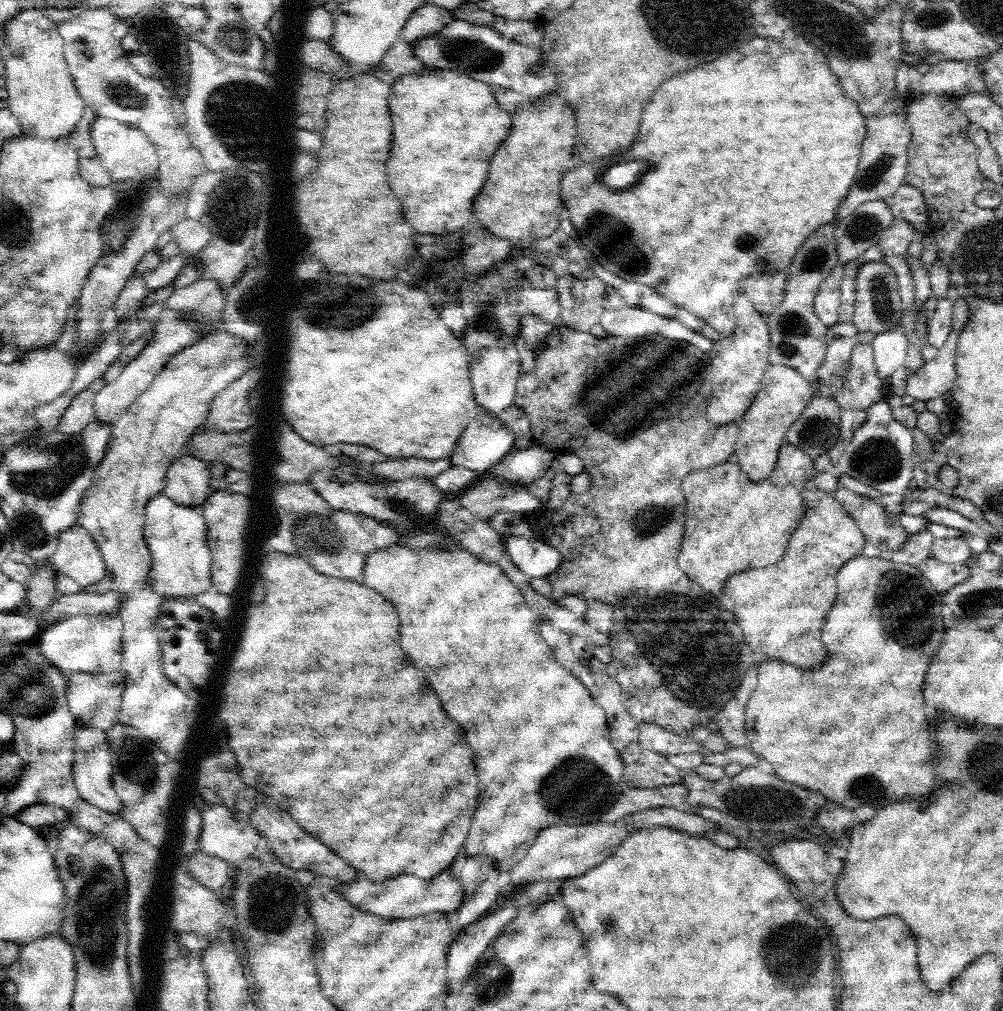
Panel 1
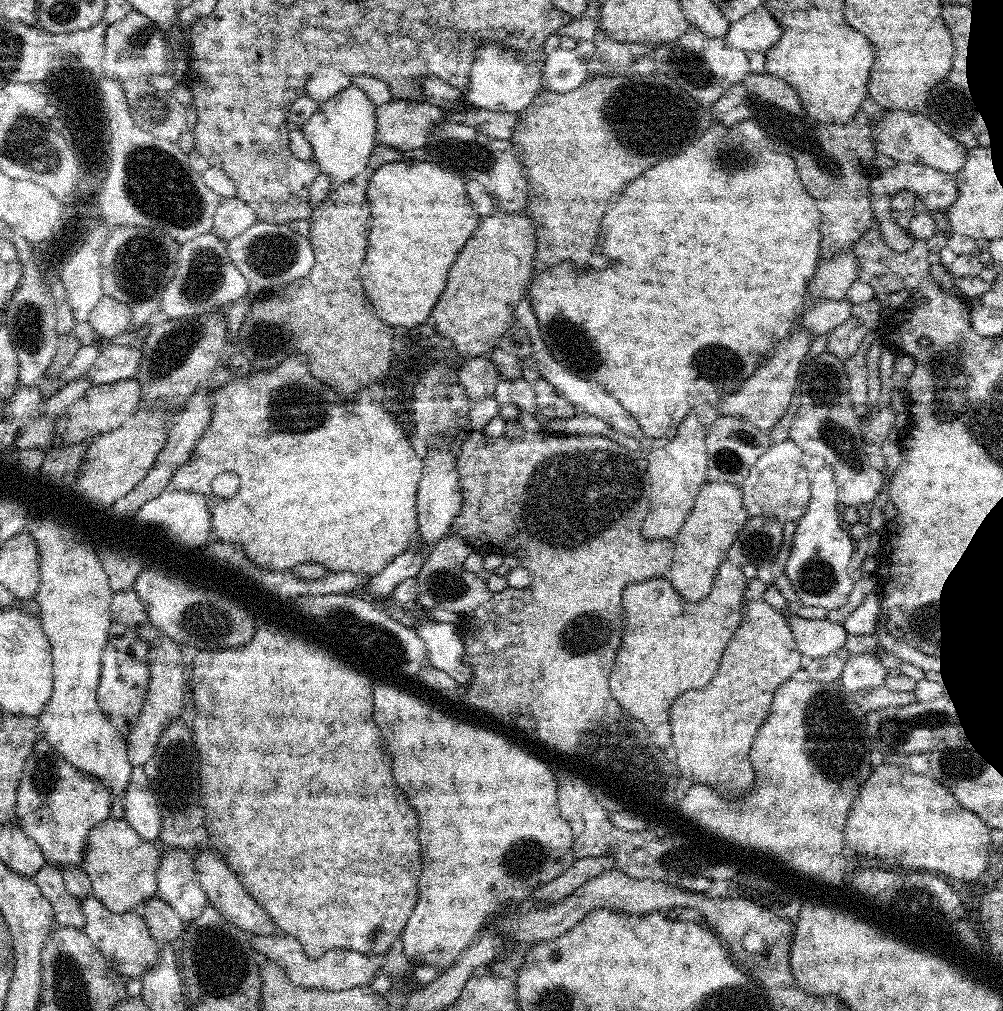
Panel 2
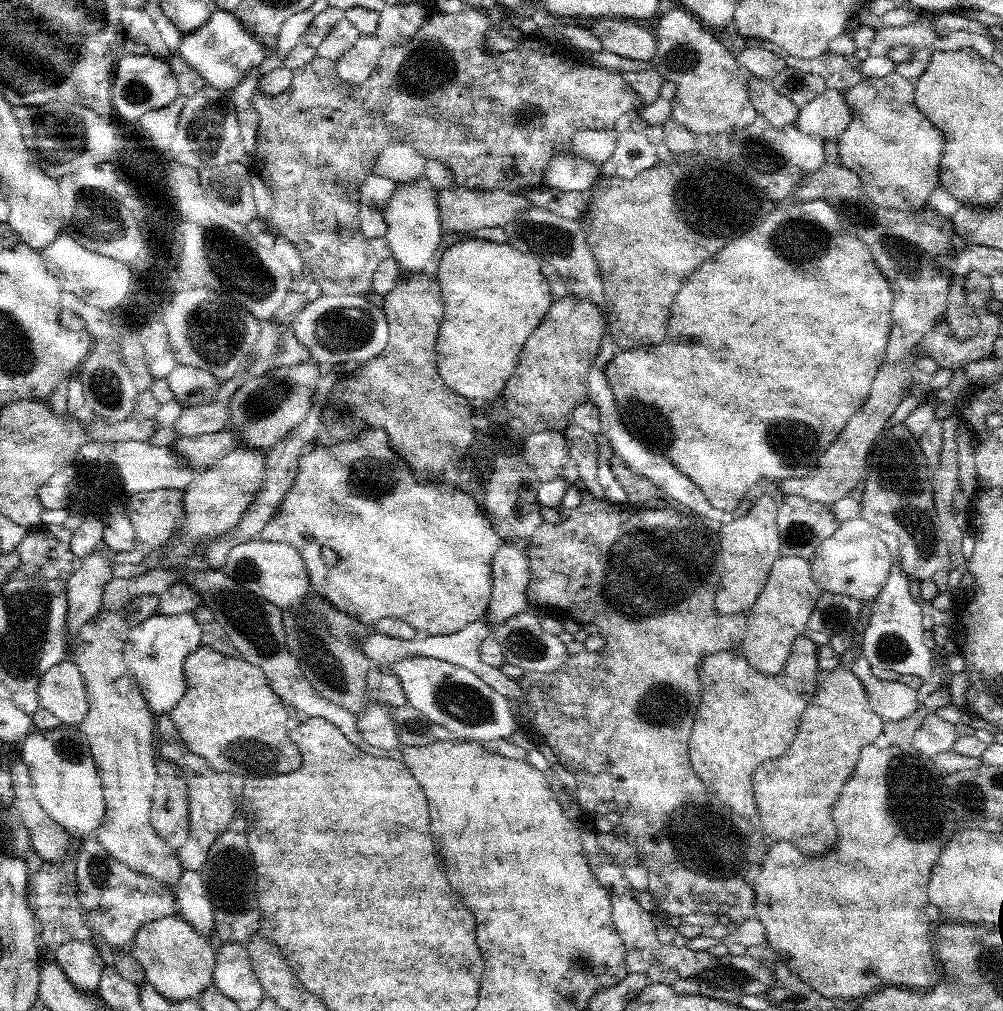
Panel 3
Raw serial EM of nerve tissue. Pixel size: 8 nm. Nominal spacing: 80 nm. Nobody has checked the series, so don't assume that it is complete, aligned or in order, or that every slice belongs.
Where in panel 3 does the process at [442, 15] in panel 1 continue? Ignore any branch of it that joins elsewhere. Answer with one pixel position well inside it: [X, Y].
[463, 211]

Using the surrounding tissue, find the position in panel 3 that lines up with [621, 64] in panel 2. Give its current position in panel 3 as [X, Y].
[689, 145]

